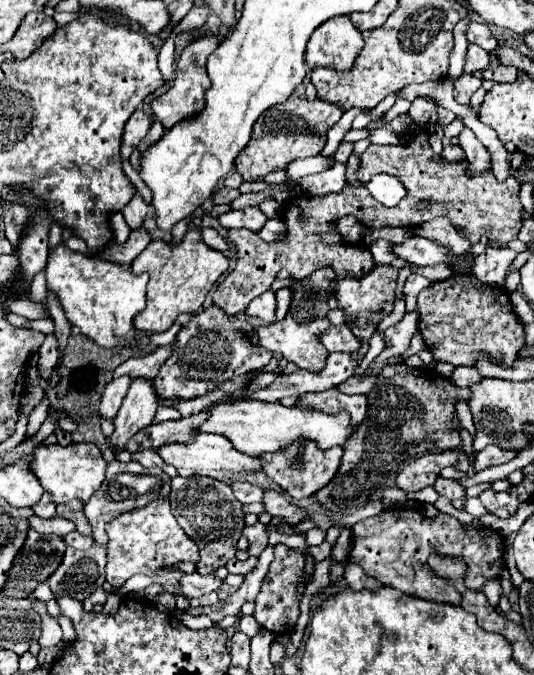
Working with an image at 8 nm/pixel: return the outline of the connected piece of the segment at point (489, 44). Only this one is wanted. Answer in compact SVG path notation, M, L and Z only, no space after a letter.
M470 22L466 28L466 38L470 44L478 44L480 48L484 48L486 52L492 52L498 42L492 36L492 32L488 30L488 24L480 24L480 22Z

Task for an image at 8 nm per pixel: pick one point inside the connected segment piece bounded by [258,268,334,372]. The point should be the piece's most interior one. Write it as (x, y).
(295, 338)

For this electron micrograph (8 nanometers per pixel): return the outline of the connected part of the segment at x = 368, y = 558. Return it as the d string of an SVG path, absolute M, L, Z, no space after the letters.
M402 506L388 508L384 510L384 514L354 524L352 534L354 534L354 546L348 558L352 564L358 564L368 576L380 580L384 586L432 602L444 602L456 606L460 604L460 594L454 592L454 586L442 578L436 578L434 570L428 566L426 558L434 552L440 556L460 558L468 566L464 584L466 588L472 590L480 590L488 580L498 578L504 568L502 538L494 530L484 528L466 532L456 518L442 512L436 518L426 518L418 510Z

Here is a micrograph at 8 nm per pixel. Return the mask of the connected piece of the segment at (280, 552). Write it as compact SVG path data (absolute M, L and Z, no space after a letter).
M284 544L276 546L274 552L274 562L270 564L270 570L266 574L266 578L262 580L262 588L260 594L256 596L256 612L254 618L260 622L260 626L264 626L266 630L274 632L274 634L292 634L296 622L298 622L298 614L300 614L300 598L298 598L298 584L306 574L306 556L300 550L292 550Z

